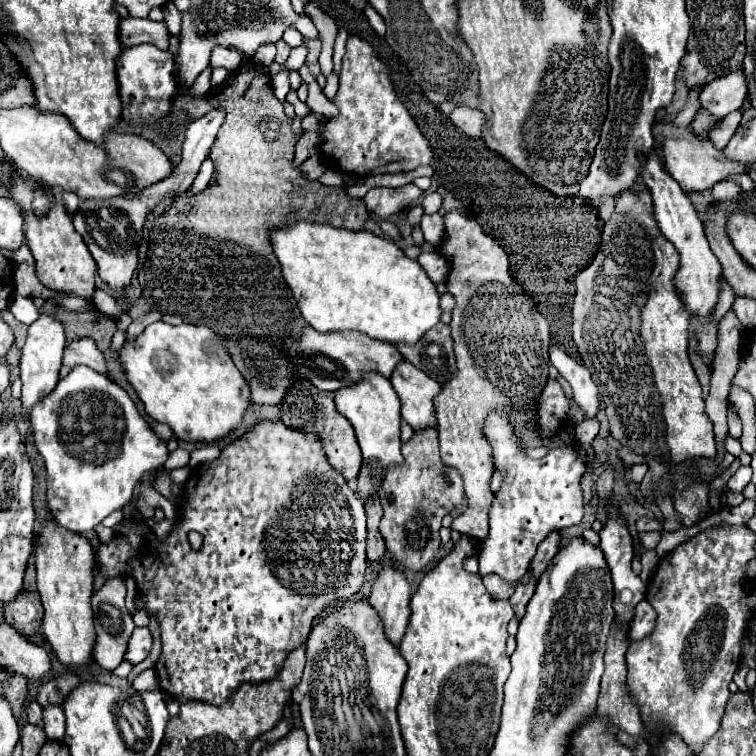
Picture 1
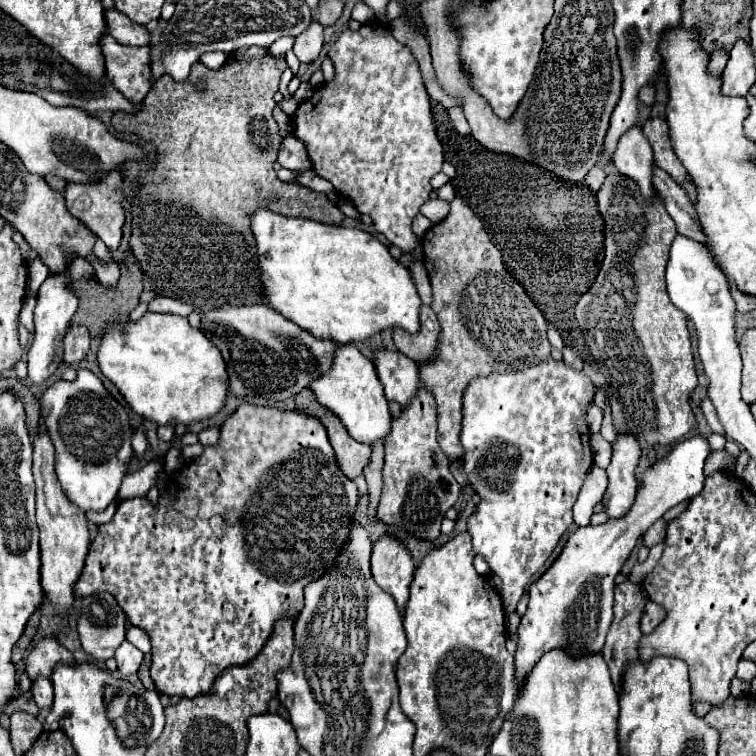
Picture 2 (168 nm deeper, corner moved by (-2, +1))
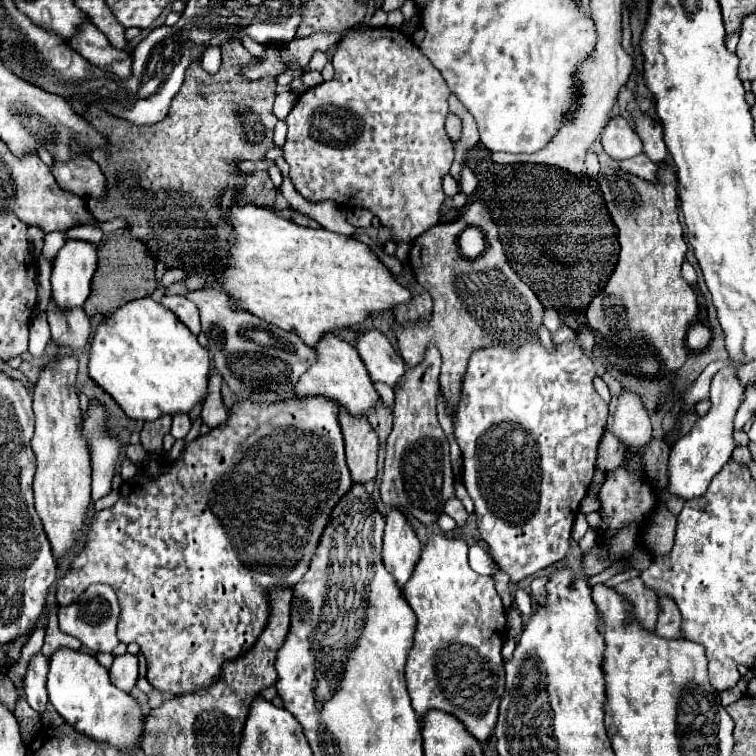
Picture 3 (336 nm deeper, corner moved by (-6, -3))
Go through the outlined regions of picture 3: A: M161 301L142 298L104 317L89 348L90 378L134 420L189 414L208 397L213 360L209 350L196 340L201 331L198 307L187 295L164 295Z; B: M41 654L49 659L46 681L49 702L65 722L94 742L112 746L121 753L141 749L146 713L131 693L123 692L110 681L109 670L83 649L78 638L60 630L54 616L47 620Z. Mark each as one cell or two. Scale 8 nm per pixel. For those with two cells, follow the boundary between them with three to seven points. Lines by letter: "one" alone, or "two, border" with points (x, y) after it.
A: two, border (161, 303), (178, 318), (196, 335)
B: two, border (82, 649), (76, 650), (61, 647), (50, 659)

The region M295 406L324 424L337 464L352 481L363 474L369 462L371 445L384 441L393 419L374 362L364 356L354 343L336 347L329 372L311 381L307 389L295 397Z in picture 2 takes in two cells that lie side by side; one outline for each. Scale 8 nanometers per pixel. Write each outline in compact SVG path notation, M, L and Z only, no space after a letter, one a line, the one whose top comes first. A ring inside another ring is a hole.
M354 343L336 347L329 372L311 381L307 389L319 404L338 415L354 440L373 445L387 437L393 417L388 409L386 395L376 375L374 362L364 356Z
M304 389L295 397L295 406L296 409L313 415L324 424L342 473L352 481L363 474L364 467L369 462L371 445L351 438L338 415L332 413L326 406L319 404L308 389Z

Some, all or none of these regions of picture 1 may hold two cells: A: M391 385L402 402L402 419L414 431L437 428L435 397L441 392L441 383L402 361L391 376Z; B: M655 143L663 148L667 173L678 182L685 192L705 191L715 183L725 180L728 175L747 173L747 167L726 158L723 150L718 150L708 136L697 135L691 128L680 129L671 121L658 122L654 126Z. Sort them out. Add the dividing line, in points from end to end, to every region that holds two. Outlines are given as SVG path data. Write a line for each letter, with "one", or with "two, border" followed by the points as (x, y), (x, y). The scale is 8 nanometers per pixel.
A: one
B: one

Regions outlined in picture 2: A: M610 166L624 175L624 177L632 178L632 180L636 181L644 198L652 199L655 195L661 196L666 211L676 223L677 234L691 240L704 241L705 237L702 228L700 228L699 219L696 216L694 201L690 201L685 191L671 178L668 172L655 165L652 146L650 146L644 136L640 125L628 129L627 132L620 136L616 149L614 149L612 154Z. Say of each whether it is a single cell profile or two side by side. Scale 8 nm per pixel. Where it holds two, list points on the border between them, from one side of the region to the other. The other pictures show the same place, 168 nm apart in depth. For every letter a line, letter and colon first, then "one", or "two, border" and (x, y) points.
A: two, border (655, 165), (651, 170), (651, 185), (657, 194)

